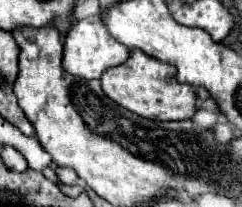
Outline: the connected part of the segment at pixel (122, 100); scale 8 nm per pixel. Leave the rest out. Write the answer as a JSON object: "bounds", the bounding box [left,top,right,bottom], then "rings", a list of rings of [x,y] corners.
{"bounds":[102,50,196,120],"rings":[[[132,50],[126,64],[110,68],[102,74],[102,90],[116,104],[150,120],[188,120],[196,114],[196,92],[190,84],[176,80],[176,70],[170,64],[146,56],[142,50]]]}

